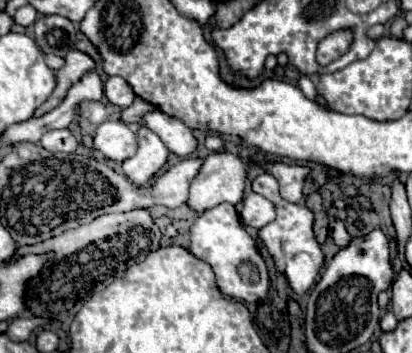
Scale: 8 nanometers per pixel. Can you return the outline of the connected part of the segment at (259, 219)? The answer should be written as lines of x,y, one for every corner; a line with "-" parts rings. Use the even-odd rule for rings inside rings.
251,192
249,196
243,198
243,210
239,212
239,220
245,226
253,226
253,228
261,228
265,224
269,224
275,218
275,208
273,204
261,196

